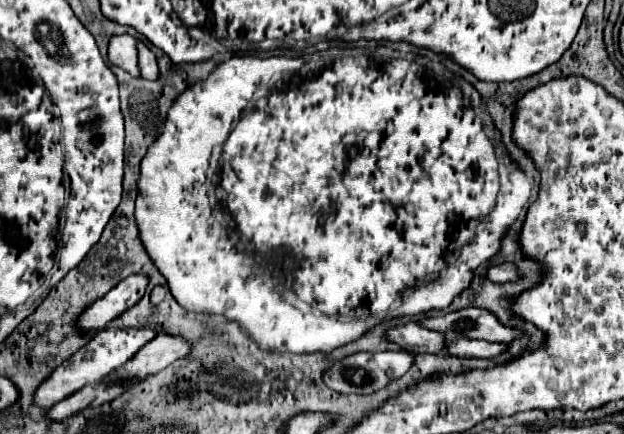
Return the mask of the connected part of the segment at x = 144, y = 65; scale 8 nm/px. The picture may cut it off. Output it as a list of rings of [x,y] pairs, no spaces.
[[[137,44],[137,48],[139,48],[139,68],[141,68],[141,76],[145,80],[153,80],[153,82],[159,80],[161,72],[159,72],[155,54],[145,44]]]

